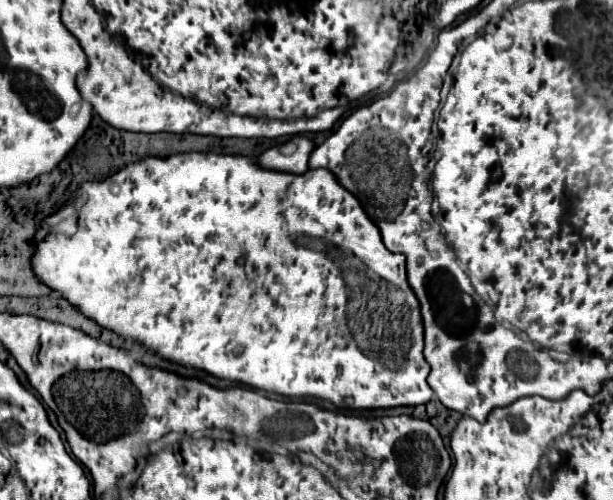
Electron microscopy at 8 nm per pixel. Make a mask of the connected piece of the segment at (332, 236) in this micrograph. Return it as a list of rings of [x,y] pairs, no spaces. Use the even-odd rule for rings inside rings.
[[[178,153],[170,157],[144,157],[136,163],[128,163],[124,169],[118,169],[112,177],[84,183],[82,189],[88,195],[84,209],[76,211],[74,203],[68,201],[54,215],[48,215],[46,219],[42,219],[42,227],[36,233],[34,275],[40,277],[42,283],[46,283],[46,287],[50,287],[54,293],[58,293],[62,299],[74,305],[84,317],[92,319],[100,327],[110,329],[126,339],[138,341],[150,353],[170,363],[206,371],[216,379],[242,383],[242,385],[256,387],[268,393],[278,393],[284,397],[324,399],[334,403],[338,409],[348,407],[358,411],[358,409],[414,407],[414,405],[428,403],[432,399],[434,393],[426,381],[430,373],[430,365],[422,355],[424,327],[420,319],[420,303],[406,279],[406,257],[386,251],[386,245],[382,243],[382,235],[378,227],[374,227],[374,221],[366,215],[366,211],[362,211],[358,197],[350,195],[338,183],[338,179],[330,175],[330,171],[314,169],[298,175],[298,173],[264,169],[252,157],[244,157],[244,155]],[[72,215],[78,217],[78,225],[74,233],[66,235],[62,223]],[[306,239],[318,239],[320,243],[314,243],[314,247],[320,251],[310,251],[310,247],[306,247]],[[326,243],[338,249],[346,249],[346,255],[338,255],[338,251],[330,251]],[[390,359],[406,359],[406,361],[400,369],[388,369],[384,365],[390,365]]]

